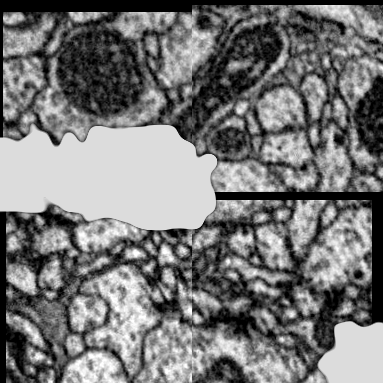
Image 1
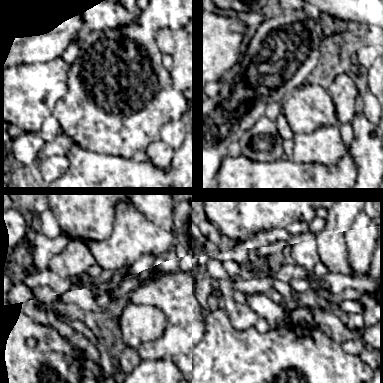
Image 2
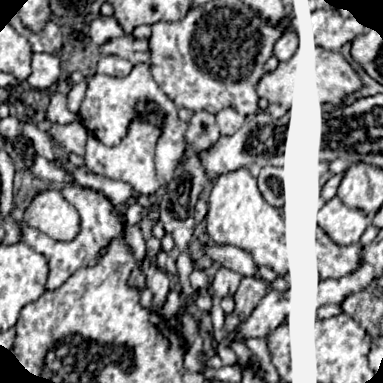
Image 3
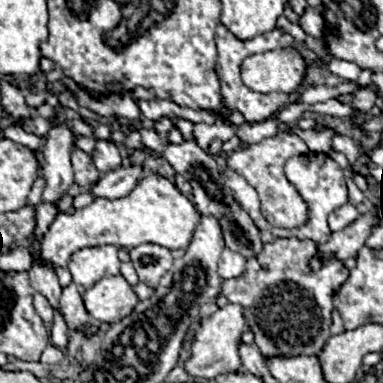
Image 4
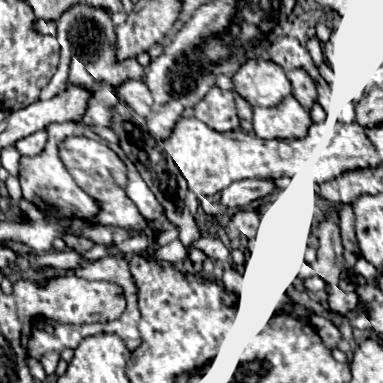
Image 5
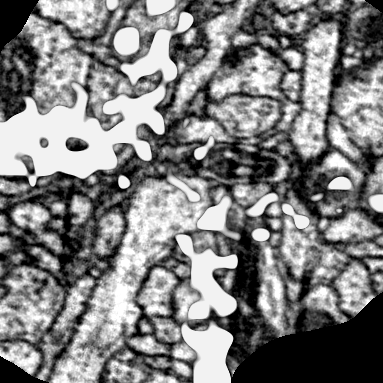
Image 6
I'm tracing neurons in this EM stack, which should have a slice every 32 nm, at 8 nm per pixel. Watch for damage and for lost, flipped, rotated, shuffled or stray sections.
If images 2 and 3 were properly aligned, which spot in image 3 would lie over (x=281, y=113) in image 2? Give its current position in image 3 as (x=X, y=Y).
(x=344, y=173)

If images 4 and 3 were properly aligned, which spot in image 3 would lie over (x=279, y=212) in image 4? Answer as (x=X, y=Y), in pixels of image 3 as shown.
(x=155, y=118)

